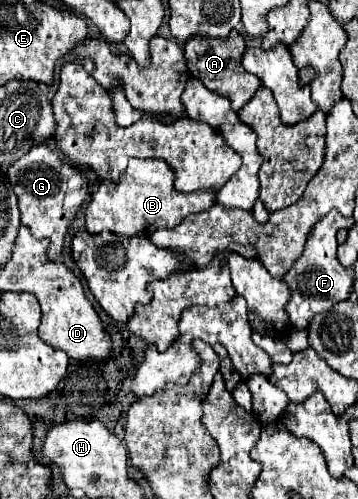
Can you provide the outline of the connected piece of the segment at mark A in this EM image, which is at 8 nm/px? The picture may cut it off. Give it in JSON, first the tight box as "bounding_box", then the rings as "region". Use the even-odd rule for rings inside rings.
{"bounding_box":[185,31,261,111],"region":[[[233,31],[225,41],[201,37],[201,39],[189,39],[189,43],[185,43],[185,59],[187,59],[187,67],[189,67],[191,75],[197,77],[207,89],[211,89],[219,95],[225,95],[231,101],[233,111],[239,111],[261,87],[261,81],[257,77],[253,77],[251,73],[247,73],[241,65],[241,57],[243,57],[245,49],[247,49],[245,39],[237,31]]]}

